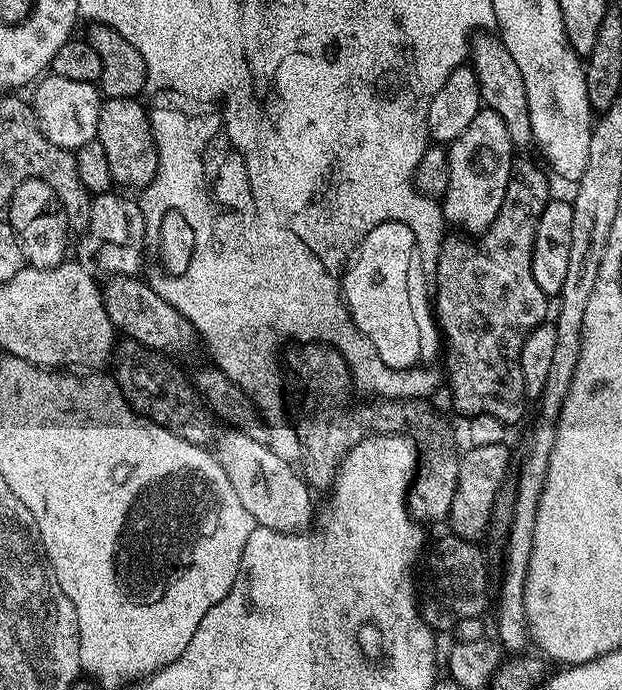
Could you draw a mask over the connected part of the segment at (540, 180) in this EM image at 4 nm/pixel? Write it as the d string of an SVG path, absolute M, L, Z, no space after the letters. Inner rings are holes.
M517 159L512 169L512 177L508 179L506 186L506 198L502 198L502 210L498 210L494 222L475 242L460 234L449 235L440 246L439 256L434 260L434 319L442 336L448 339L446 388L448 384L449 390L452 391L452 404L464 418L491 414L504 425L512 426L524 416L526 397L520 369L522 342L526 342L530 330L545 323L547 316L544 315L547 314L550 304L549 297L545 296L542 290L538 290L538 282L534 282L532 273L534 234L538 218L550 199L549 177L545 169L540 168L535 168L528 160Z

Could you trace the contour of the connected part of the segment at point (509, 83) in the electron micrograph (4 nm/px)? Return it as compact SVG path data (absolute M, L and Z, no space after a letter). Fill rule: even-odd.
M480 34L471 41L470 67L480 83L480 99L483 107L494 110L494 114L502 118L506 134L510 134L510 142L517 149L529 147L532 144L532 130L530 110L526 106L526 82L522 82L522 73L518 71L514 57L510 55L510 50L506 50L499 35Z

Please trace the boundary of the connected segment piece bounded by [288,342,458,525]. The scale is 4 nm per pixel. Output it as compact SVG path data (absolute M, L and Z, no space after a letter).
M304 342L296 346L288 356L288 368L294 375L304 376L304 401L300 404L298 423L299 459L304 460L302 475L309 488L331 489L340 461L359 440L377 434L411 434L422 453L408 494L411 519L425 525L435 520L447 521L458 482L458 452L452 449L452 436L448 433L447 422L428 405L427 399L377 399L368 402L372 404L348 404L344 397L348 392L348 384L350 388L348 363L335 348L319 342Z

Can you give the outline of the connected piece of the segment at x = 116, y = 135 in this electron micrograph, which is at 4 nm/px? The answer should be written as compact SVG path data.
M105 99L98 114L95 140L102 146L102 150L106 150L106 163L110 166L113 185L124 190L142 190L156 177L158 150L152 137L147 107L139 99Z

